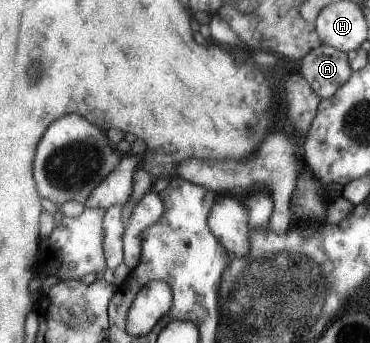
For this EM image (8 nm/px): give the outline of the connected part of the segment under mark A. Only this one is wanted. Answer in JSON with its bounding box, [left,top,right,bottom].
[300,43,354,99]

